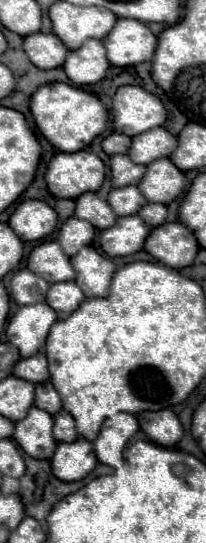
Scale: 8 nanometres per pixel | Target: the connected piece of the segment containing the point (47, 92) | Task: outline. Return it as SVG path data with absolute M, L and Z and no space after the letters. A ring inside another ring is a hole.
M49 83L39 87L31 97L31 115L43 137L57 151L65 151L65 153L73 153L89 147L91 141L107 129L105 105L93 93L87 93L79 87L71 87L67 83Z

